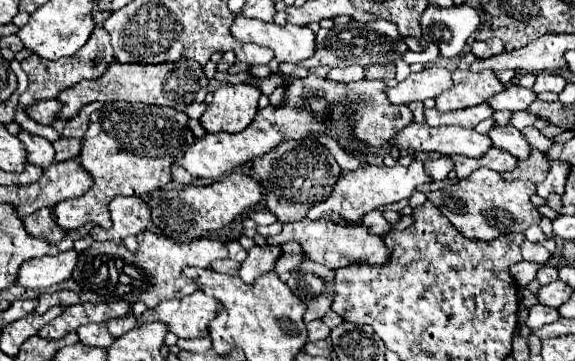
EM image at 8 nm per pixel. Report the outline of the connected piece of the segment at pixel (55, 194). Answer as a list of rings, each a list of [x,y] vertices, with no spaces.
[[[77,160],[54,163],[45,170],[45,174],[37,183],[37,191],[26,191],[22,185],[18,190],[19,202],[16,208],[20,217],[25,217],[43,206],[55,206],[57,202],[66,199],[77,198],[89,190],[91,178],[81,170],[81,164]]]

